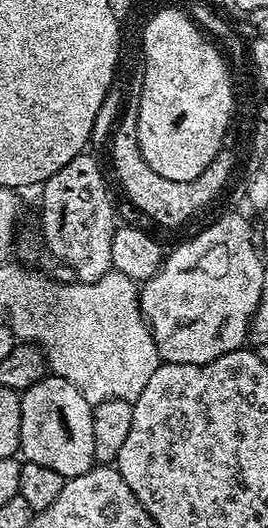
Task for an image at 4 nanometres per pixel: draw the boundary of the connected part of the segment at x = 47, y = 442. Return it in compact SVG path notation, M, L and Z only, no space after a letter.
M47 376L21 391L20 454L27 462L44 464L64 479L75 478L95 466L92 440L93 409L68 380Z

